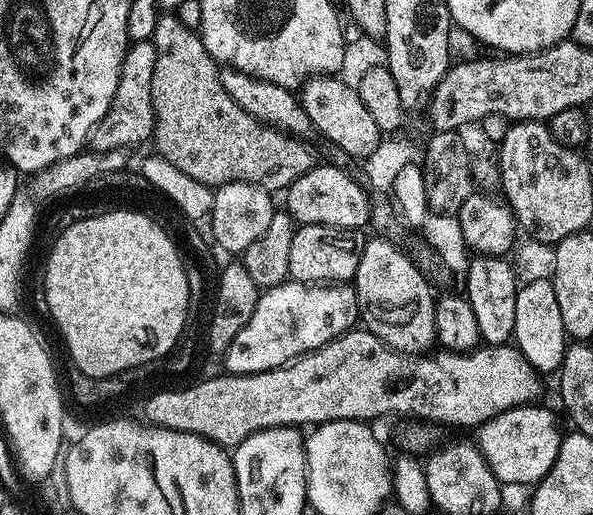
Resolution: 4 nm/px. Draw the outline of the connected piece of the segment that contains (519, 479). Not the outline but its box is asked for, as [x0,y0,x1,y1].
[477,404,563,484]

